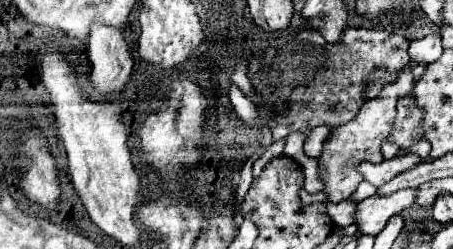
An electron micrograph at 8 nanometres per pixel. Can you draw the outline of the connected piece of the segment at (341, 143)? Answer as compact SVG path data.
M402 70L398 74L396 82L384 84L384 88L380 90L380 94L376 98L366 100L362 104L362 108L360 108L360 112L358 112L358 116L354 120L350 120L348 124L336 128L334 134L326 138L322 158L320 158L320 166L324 166L326 172L320 178L326 182L326 194L330 196L330 200L334 200L338 204L338 202L350 198L350 194L362 182L362 176L358 176L358 172L354 172L358 162L362 162L362 160L382 162L384 160L382 152L380 152L380 144L384 142L384 138L390 134L390 130L394 126L398 98L412 92L412 88L414 88L412 70Z

